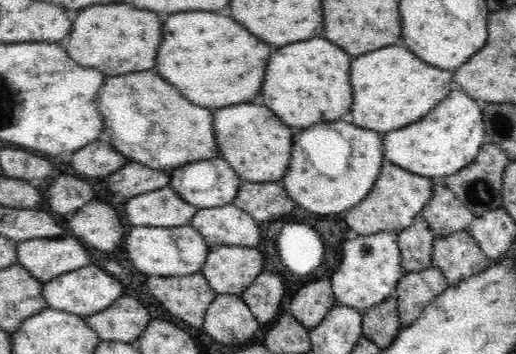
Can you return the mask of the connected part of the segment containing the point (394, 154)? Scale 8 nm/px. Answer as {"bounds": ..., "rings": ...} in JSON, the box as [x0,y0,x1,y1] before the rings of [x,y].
{"bounds":[382,89,486,178],"rings":[[[458,89],[450,90],[450,94],[418,122],[398,129],[382,134],[385,160],[423,177],[434,178],[460,172],[476,160],[480,147],[486,142],[482,103]]]}

